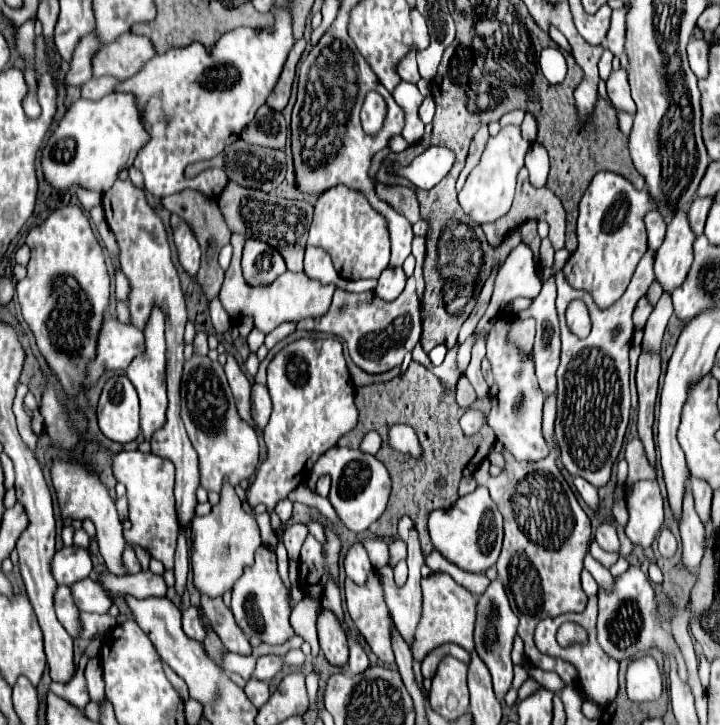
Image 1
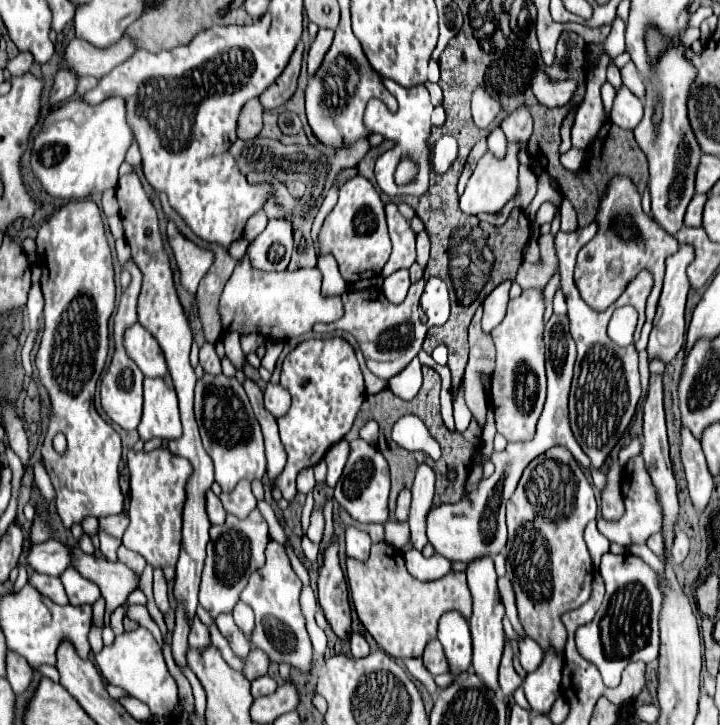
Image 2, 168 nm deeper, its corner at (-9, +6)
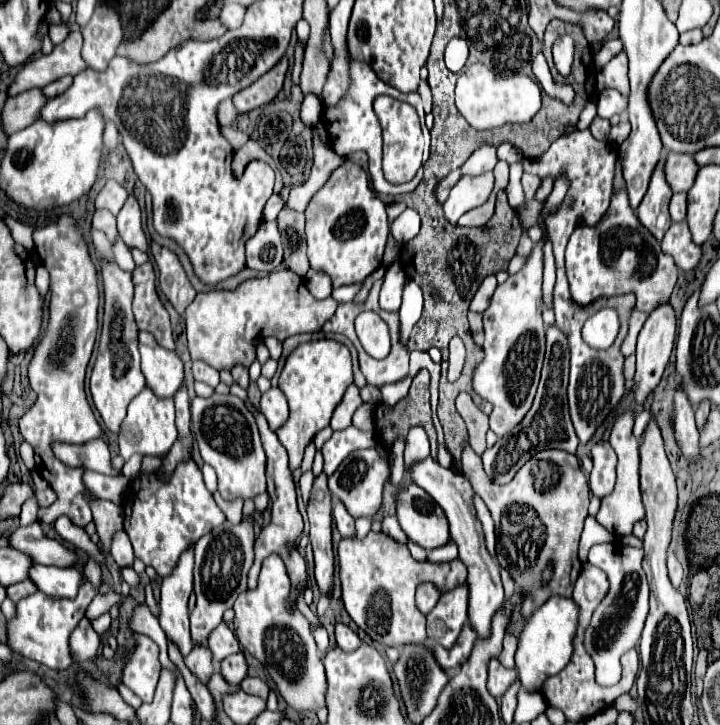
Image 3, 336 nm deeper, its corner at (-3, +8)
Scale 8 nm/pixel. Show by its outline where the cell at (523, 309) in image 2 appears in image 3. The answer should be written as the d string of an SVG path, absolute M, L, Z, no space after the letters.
M537 242L527 264L517 274L509 276L505 284L497 286L491 298L491 306L483 312L485 358L475 368L473 388L481 398L493 404L489 422L491 430L499 438L503 438L503 434L509 434L529 412L541 377L541 364L545 354L545 324L541 318L543 312L541 246L543 242Z

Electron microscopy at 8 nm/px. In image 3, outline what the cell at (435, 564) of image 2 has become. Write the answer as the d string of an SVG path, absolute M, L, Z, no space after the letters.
M449 542L447 546L441 546L441 548L427 552L427 562L431 562L431 564L443 564L443 562L451 562L455 558L457 558L455 542Z

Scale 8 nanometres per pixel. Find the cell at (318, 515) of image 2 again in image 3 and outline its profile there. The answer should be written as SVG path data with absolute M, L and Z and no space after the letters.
M307 472L301 476L301 482L299 482L299 490L301 490L301 496L303 496L303 502L307 504L309 502L309 492L311 492L311 486L313 486L313 472Z

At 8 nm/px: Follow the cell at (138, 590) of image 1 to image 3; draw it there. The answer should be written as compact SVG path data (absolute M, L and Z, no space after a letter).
M33 522L25 528L17 528L13 532L13 536L9 538L9 544L13 548L29 554L31 560L37 564L67 568L67 566L75 566L75 562L77 562L77 554L71 548L67 548L65 544L61 544L59 540L47 538L43 534L39 522Z

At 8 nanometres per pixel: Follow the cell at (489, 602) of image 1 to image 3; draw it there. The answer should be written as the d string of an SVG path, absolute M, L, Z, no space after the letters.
M493 658L489 662L489 682L487 682L487 688L489 688L491 696L501 698L507 692L507 686L511 686L511 682L515 682L515 678L517 678L517 672L501 666L501 662L497 658Z

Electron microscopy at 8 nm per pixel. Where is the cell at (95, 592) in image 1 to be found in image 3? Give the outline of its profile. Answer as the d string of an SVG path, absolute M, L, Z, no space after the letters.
M35 564L29 572L29 578L43 594L55 598L75 598L79 586L85 582L83 572L77 568L57 568L43 564Z

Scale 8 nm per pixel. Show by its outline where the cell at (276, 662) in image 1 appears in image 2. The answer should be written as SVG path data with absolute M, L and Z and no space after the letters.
M253 648L249 652L249 656L245 658L245 666L243 666L243 676L247 680L255 680L263 674L267 674L267 666L269 666L269 658L259 650L259 648Z

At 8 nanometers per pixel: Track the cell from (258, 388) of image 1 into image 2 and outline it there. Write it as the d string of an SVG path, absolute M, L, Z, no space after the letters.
M267 384L265 390L265 408L275 416L285 416L291 406L291 396L281 384Z

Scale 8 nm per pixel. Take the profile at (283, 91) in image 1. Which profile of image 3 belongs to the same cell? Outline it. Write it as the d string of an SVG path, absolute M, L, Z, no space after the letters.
M283 56L281 62L275 64L275 68L271 72L261 76L251 88L245 88L239 94L235 94L233 96L235 108L239 112L249 112L253 108L259 108L259 106L271 102L279 94L279 90L283 88L287 66L289 66L289 60L287 60L287 56Z

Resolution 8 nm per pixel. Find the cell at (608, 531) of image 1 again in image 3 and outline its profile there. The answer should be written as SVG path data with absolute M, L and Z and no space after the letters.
M597 442L593 446L593 470L589 476L589 488L591 494L603 500L607 494L611 494L615 486L615 450L609 442Z

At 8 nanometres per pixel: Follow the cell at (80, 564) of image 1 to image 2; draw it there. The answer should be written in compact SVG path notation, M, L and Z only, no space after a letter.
M47 540L47 542L35 544L35 546L31 546L29 554L25 556L25 564L39 574L59 576L65 568L69 568L67 546L57 540Z

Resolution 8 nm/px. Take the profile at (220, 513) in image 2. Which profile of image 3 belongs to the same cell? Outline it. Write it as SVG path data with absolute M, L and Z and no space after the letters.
M181 460L167 480L157 470L139 474L123 496L123 514L123 528L133 544L135 556L147 566L153 566L159 576L171 574L179 554L189 544L225 522L225 514L205 488L201 470L193 460Z

